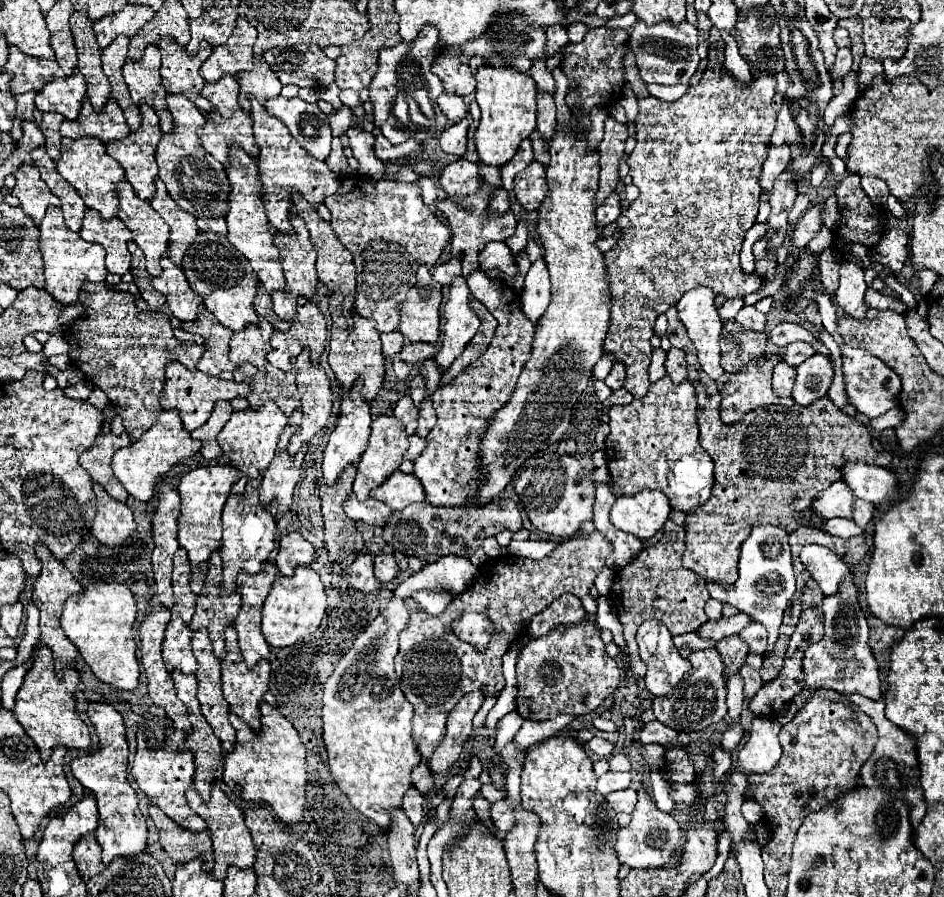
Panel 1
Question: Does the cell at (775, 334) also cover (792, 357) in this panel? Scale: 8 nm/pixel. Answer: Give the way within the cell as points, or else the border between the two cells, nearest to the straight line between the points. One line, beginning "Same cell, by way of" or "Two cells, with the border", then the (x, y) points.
Two cells, with the border (783, 350), (788, 345), (790, 345), (790, 343), (803, 341), (806, 343), (811, 343), (815, 347), (815, 350), (817, 352)

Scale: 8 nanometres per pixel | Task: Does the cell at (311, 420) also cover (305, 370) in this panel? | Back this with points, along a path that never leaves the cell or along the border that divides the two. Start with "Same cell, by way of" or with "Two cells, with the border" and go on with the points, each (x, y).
Same cell, by way of (308, 410), (314, 385)

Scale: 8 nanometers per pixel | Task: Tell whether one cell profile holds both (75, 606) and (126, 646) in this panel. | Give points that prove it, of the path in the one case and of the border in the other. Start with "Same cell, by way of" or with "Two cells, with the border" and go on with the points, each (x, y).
Same cell, by way of (103, 630)

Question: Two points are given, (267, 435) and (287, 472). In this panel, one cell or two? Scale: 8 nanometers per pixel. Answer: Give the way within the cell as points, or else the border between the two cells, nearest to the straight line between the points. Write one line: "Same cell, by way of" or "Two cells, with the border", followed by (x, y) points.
Two cells, with the border (259, 478), (264, 474), (264, 471), (271, 465), (279, 441), (279, 436), (281, 436), (282, 431), (287, 427), (289, 418)

